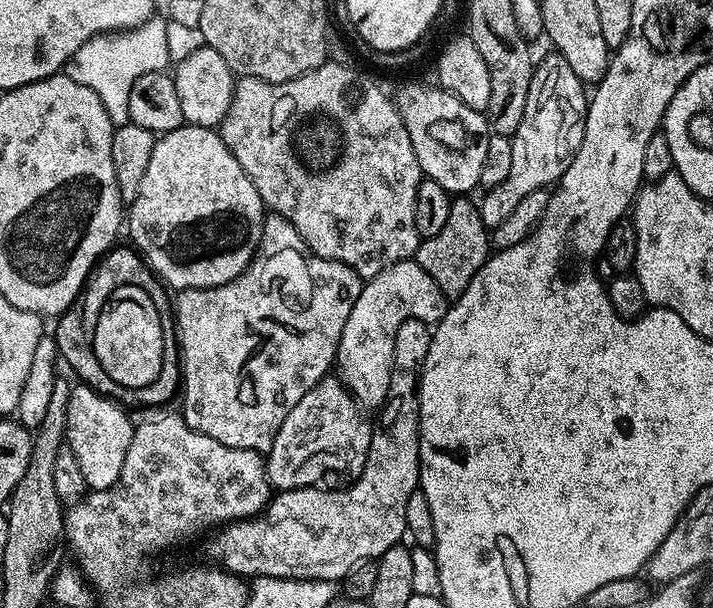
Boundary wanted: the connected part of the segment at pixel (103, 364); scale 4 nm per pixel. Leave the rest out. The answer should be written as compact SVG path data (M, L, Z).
M120 288L116 296L112 296L112 304L108 304L108 312L100 316L94 326L91 353L96 358L100 372L105 372L114 380L126 387L146 387L159 378L162 370L160 360L160 324L156 324L156 312L152 312L152 304L148 304L148 296L144 292L136 292L136 288Z

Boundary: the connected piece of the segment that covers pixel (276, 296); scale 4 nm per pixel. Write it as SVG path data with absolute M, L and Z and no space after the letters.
M268 214L264 217L264 233L260 235L260 247L249 261L240 276L213 288L186 288L177 291L174 296L174 329L179 351L182 353L182 396L184 394L184 421L196 432L206 434L210 438L218 438L226 446L254 450L267 454L272 448L274 438L286 422L286 414L302 402L306 390L310 390L323 376L329 375L330 369L337 363L337 352L342 338L342 330L346 330L346 318L350 318L350 310L354 310L354 302L358 302L358 294L362 287L362 277L348 264L338 260L327 260L316 256L309 250L308 243L300 237L300 231L285 216Z

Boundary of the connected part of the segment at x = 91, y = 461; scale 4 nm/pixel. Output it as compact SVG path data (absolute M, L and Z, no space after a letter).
M75 383L69 387L64 439L70 450L74 450L78 466L82 466L82 478L89 489L101 492L119 483L122 462L126 462L126 450L130 450L132 429L128 412L115 400L100 395L95 387Z

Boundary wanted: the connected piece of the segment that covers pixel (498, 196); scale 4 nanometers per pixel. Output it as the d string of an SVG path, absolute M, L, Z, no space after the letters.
M556 50L549 51L549 56L544 61L537 63L532 69L532 81L530 82L530 94L526 94L526 110L522 114L522 122L518 122L518 130L511 136L512 149L514 150L514 162L510 166L510 178L498 186L487 189L483 193L484 197L479 197L478 207L482 214L484 227L491 230L498 226L512 211L526 198L526 194L534 194L547 189L547 184L555 185L562 178L566 166L574 158L574 154L582 146L584 137L584 123L588 113L589 97L584 96L586 85L583 80L570 70L570 62L561 56Z

